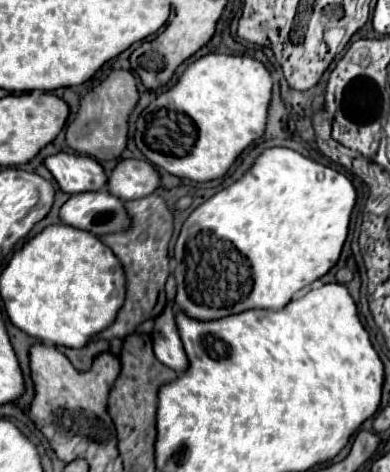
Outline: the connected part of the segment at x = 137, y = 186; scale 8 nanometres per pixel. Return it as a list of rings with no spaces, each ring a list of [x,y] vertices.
[[[121,160],[111,172],[107,190],[121,200],[137,200],[161,188],[163,174],[147,160]]]

